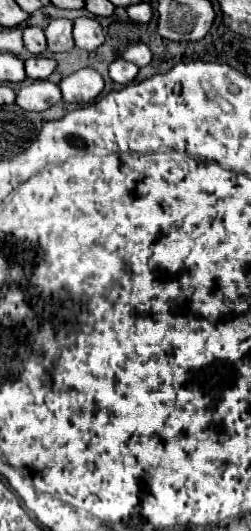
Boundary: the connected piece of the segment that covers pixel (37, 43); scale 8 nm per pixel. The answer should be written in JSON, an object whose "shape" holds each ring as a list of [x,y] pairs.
{"shape":[[[24,28],[24,46],[30,54],[42,54],[46,50],[46,36],[42,28]]]}

